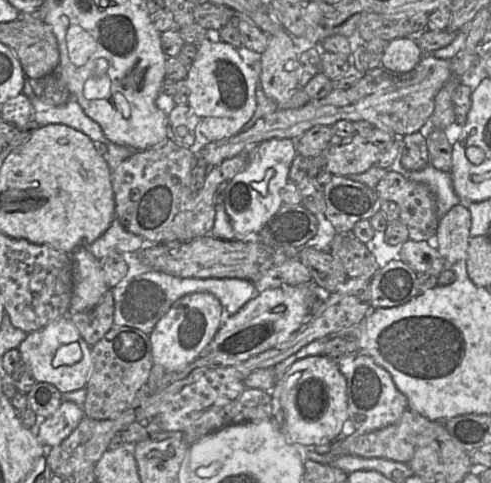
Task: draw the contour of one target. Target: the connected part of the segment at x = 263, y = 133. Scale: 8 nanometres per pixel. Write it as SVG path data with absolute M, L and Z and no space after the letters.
M433 54L423 55L415 68L403 75L390 74L382 70L380 66L367 72L349 89L333 89L326 97L309 100L300 108L279 108L258 119L246 131L230 138L208 142L201 149L199 158L204 160L209 171L213 166L241 153L249 157L256 146L264 141L274 138L299 138L316 125L333 126L339 120L348 120L353 123L367 121L381 131L403 138L421 131L434 112L437 93L452 76L450 61L440 59Z

